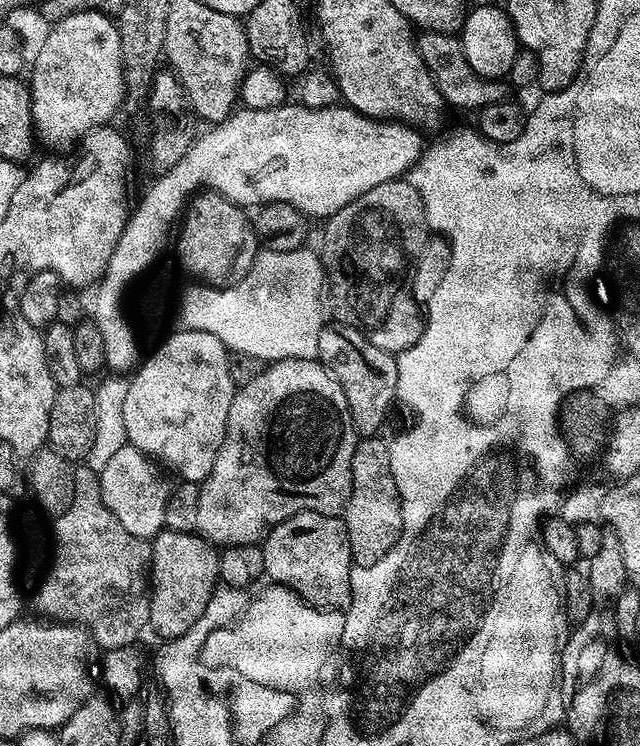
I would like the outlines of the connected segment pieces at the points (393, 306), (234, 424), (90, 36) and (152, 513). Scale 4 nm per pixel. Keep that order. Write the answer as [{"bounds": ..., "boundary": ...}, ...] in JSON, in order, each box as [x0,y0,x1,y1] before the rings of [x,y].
[{"bounds":[318,178,430,354],"boundary":[[[406,178],[382,182],[378,186],[366,190],[358,198],[354,198],[354,202],[342,206],[342,210],[338,210],[332,216],[327,217],[325,224],[328,225],[324,228],[324,249],[319,249],[318,255],[324,265],[324,274],[327,283],[330,285],[330,292],[332,288],[332,304],[330,300],[330,308],[331,311],[332,308],[336,311],[335,319],[341,324],[351,324],[352,327],[357,328],[366,338],[370,338],[370,342],[374,342],[374,346],[382,346],[382,350],[386,350],[387,352],[399,354],[405,352],[410,346],[414,346],[422,334],[426,320],[422,315],[421,305],[417,304],[412,296],[412,290],[406,277],[409,275],[410,261],[414,256],[414,248],[411,248],[411,244],[423,246],[430,239],[430,229],[427,220],[424,218],[424,200],[420,196],[420,192],[414,190],[414,186]]]},{"bounds":[196,359,358,546],"boundary":[[[319,359],[271,361],[264,367],[262,374],[258,374],[258,378],[254,378],[254,382],[246,382],[246,386],[237,388],[234,402],[230,402],[230,418],[226,422],[224,441],[216,451],[214,466],[210,470],[210,474],[200,484],[196,532],[213,546],[259,545],[271,528],[278,526],[283,520],[299,512],[317,512],[327,516],[340,516],[350,498],[350,490],[352,489],[352,459],[357,439],[358,433],[352,421],[352,411],[348,409],[346,394],[342,394],[342,386],[338,386],[338,382],[328,373],[327,368],[320,363]]]},{"bounds":[31,12,124,144],"boundary":[[[75,12],[62,18],[47,29],[48,37],[36,52],[36,61],[31,61],[32,123],[41,141],[60,144],[78,135],[87,134],[97,126],[104,126],[124,106],[124,62],[122,42],[117,21],[107,12]]]},{"bounds":[98,443,170,542],"boundary":[[[127,443],[122,446],[122,450],[117,450],[110,457],[110,462],[106,462],[106,466],[102,466],[98,474],[106,510],[110,510],[110,514],[114,514],[118,522],[122,522],[122,527],[129,534],[134,534],[145,542],[165,531],[164,519],[170,488],[169,485],[164,485],[159,471],[161,469],[149,457],[139,452],[133,444]]]}]

